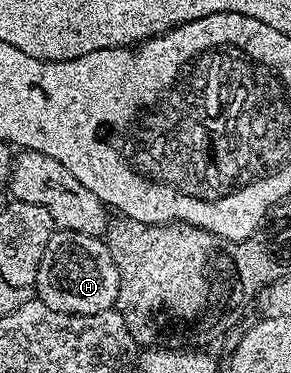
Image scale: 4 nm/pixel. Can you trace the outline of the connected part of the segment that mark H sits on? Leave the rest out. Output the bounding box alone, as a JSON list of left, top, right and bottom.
[35,235,120,316]

